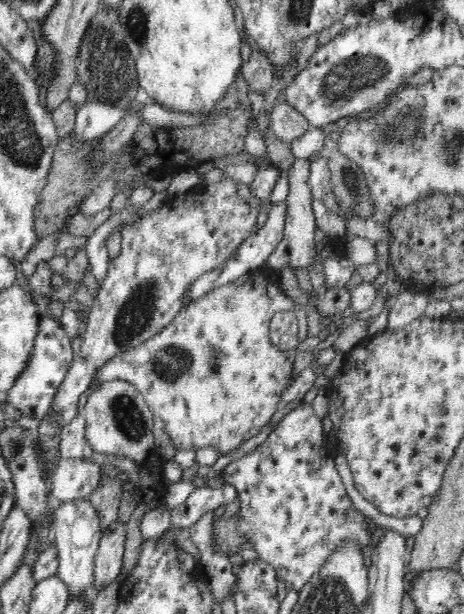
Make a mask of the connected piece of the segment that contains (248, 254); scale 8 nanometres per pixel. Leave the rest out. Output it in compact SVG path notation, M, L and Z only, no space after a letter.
M287 202L273 205L271 210L268 211L268 217L264 225L255 235L251 235L249 238L246 238L245 241L241 242L241 244L239 244L239 246L230 254L230 257L223 266L220 266L215 270L210 270L208 273L203 274L203 276L200 276L191 282L189 292L187 292L187 296L185 296L181 308L185 308L188 304L196 301L200 296L203 296L210 290L213 290L218 286L229 284L229 282L237 280L240 276L246 275L253 269L261 267L263 263L268 260L270 254L277 248L277 245L283 238L286 216Z

